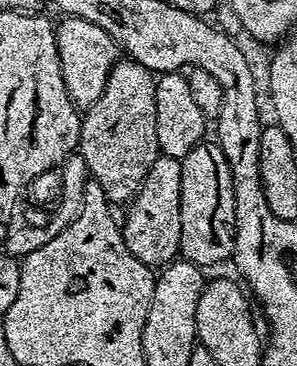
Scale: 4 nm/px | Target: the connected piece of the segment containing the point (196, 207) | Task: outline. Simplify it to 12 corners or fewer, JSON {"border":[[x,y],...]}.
{"border":[[219,144],[182,166],[180,256],[232,260],[234,182]]}

